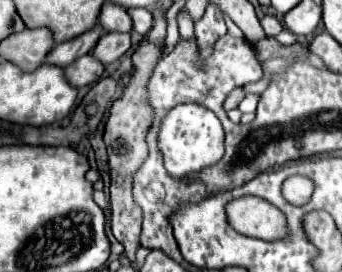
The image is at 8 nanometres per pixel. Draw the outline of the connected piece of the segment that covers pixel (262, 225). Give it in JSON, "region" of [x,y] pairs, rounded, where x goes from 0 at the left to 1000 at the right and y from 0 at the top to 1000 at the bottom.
{"region":[[[746,721],[675,735],[664,750],[664,794],[670,824],[716,868],[810,882],[839,860],[833,794],[804,757]]]}

